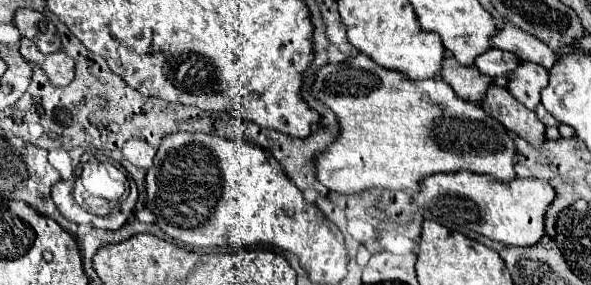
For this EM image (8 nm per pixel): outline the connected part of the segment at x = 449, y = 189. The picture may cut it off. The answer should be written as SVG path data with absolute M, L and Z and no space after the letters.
M458 171L426 177L420 183L420 193L414 197L414 203L450 225L476 231L492 241L516 247L532 247L546 235L546 211L554 199L556 189L540 179L518 177L512 181L500 181L494 175Z

